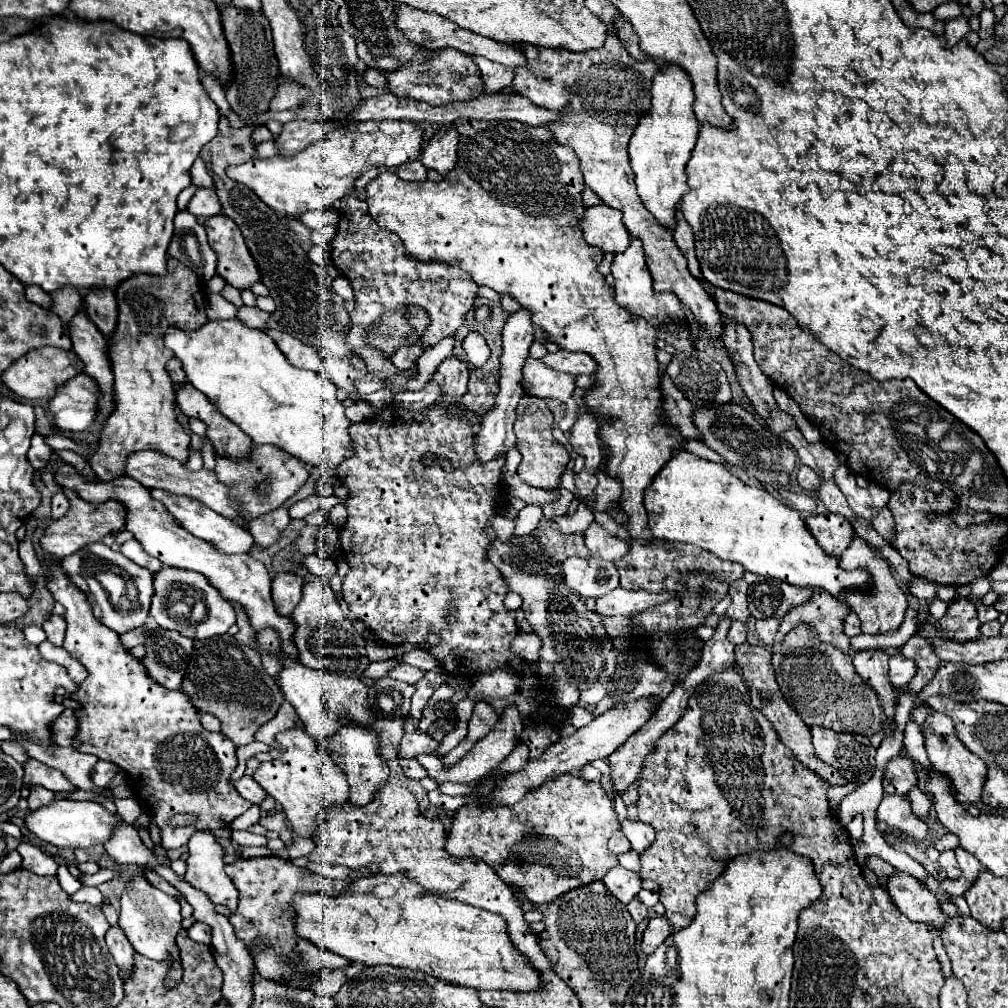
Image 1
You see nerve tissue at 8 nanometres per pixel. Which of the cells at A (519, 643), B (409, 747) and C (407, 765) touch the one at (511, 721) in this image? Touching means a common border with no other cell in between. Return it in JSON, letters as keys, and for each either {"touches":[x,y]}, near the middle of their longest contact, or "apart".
{"A":"apart","B":{"touches":[424,753]},"C":{"touches":[421,766]}}

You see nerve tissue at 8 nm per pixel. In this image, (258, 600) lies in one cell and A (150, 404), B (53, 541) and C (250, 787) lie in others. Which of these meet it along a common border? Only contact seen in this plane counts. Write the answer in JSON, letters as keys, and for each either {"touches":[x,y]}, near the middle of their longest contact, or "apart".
{"A":{"touches":[111,479]},"B":{"touches":[99,502]},"C":"apart"}

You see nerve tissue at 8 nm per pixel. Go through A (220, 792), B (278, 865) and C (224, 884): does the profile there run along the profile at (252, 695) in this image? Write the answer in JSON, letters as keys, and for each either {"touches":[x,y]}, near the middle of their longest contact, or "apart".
{"A":{"touches":[191,701]},"B":"apart","C":"apart"}

